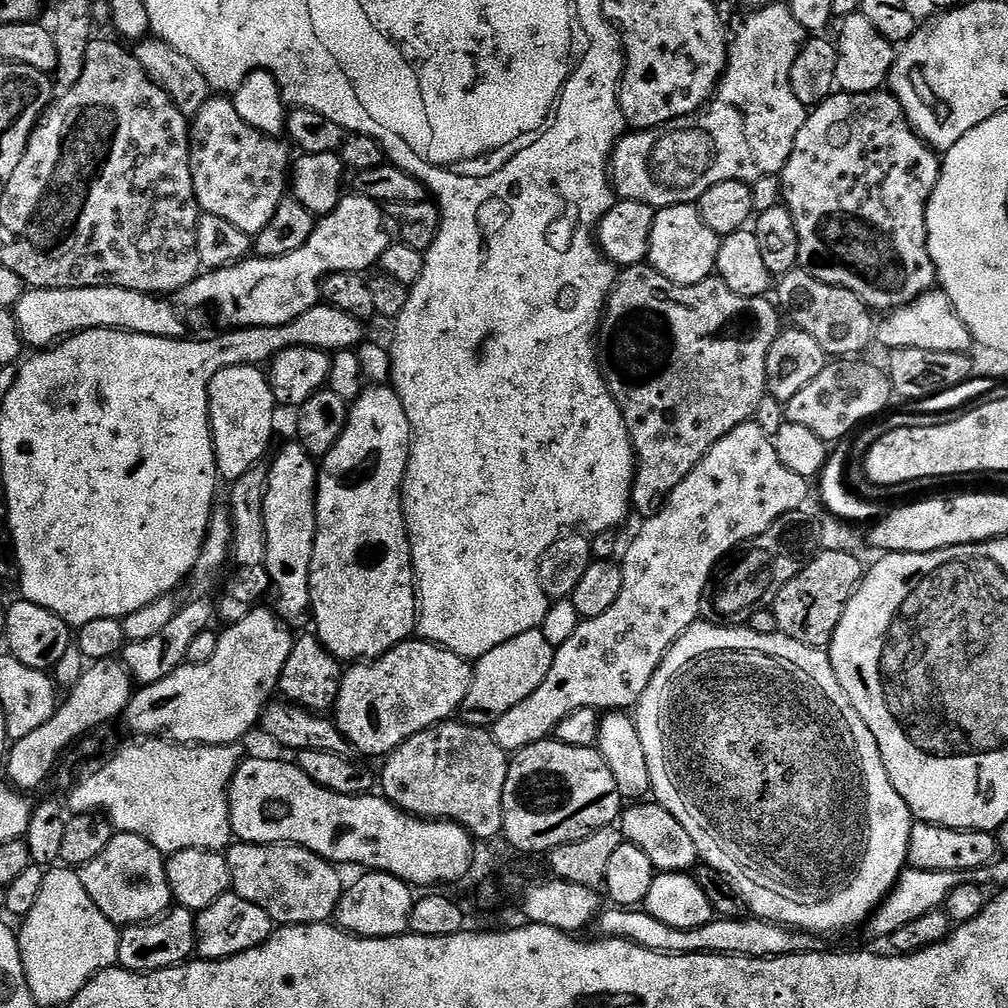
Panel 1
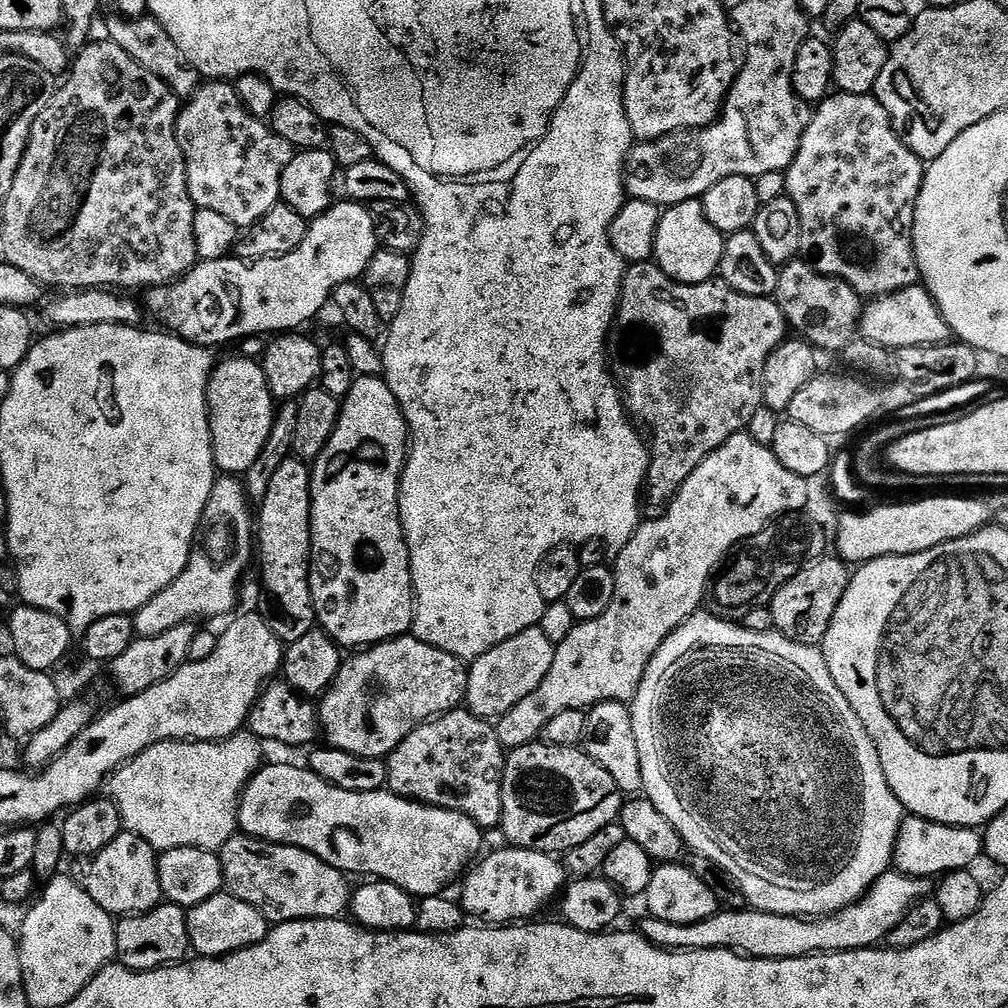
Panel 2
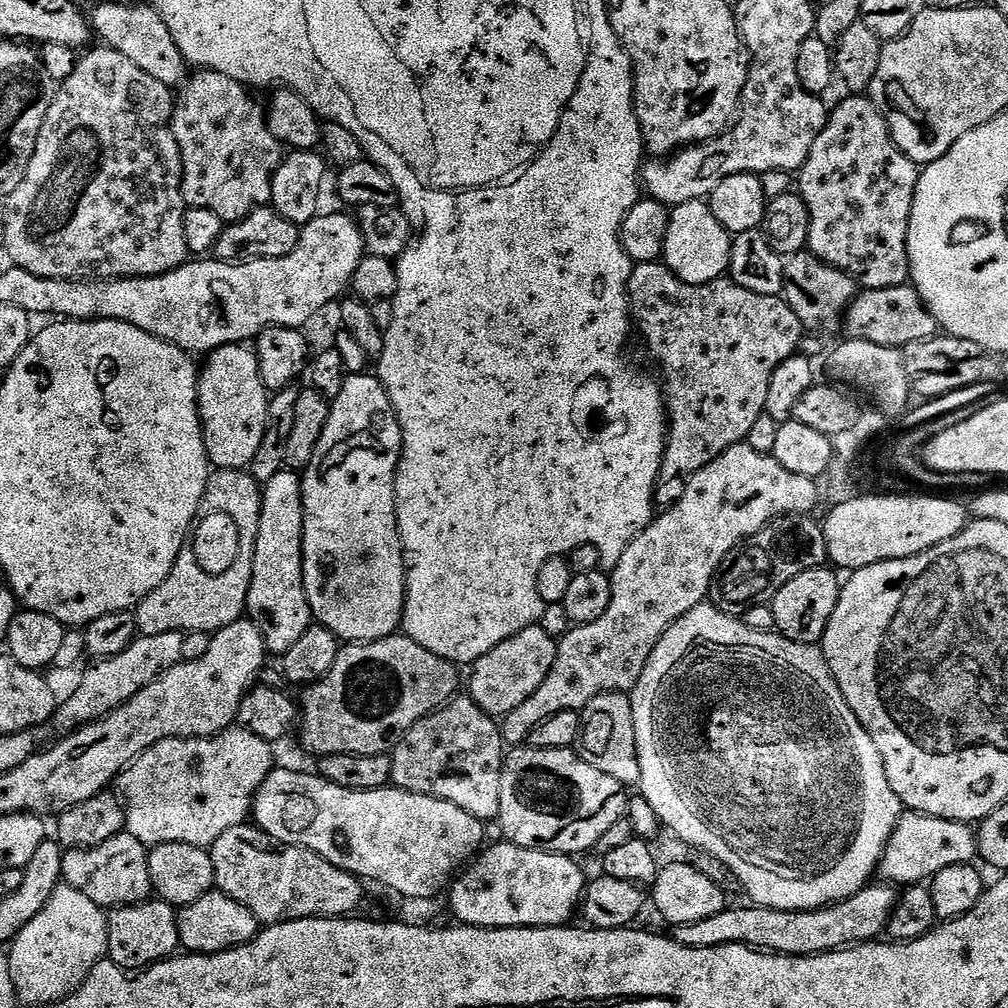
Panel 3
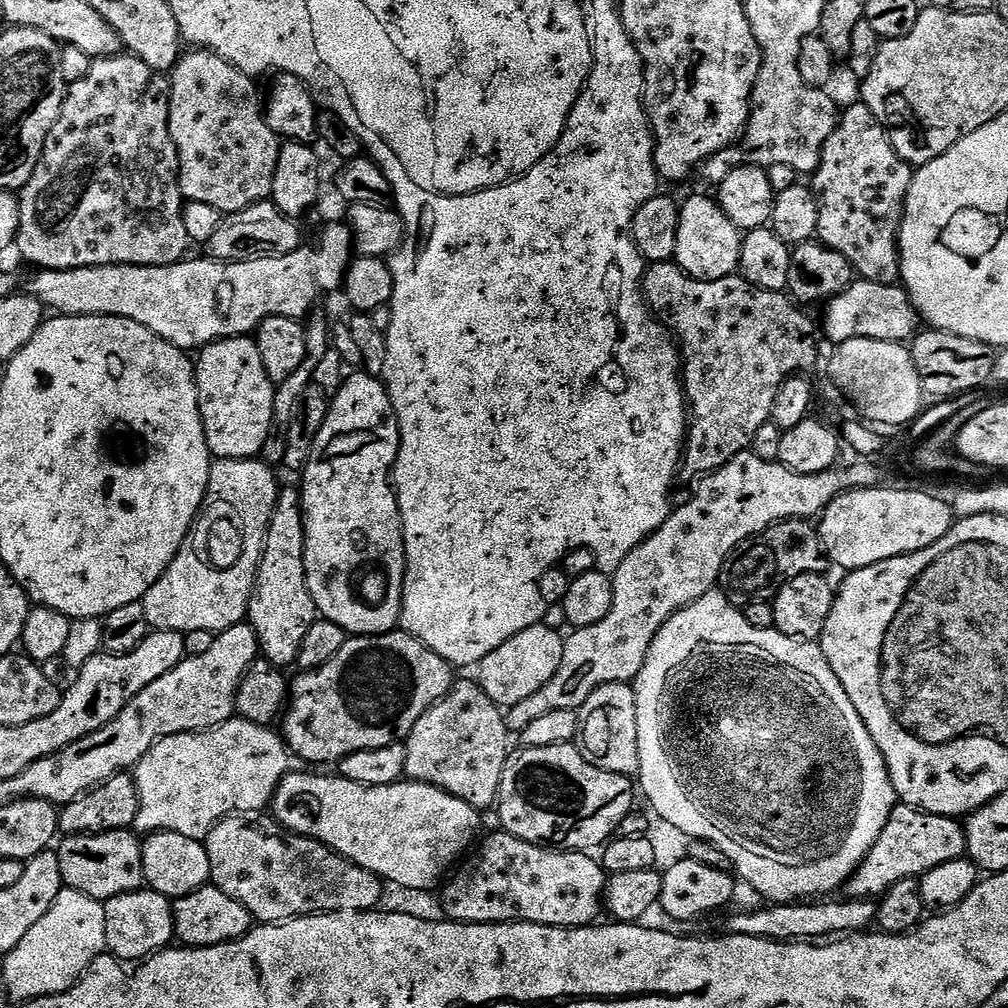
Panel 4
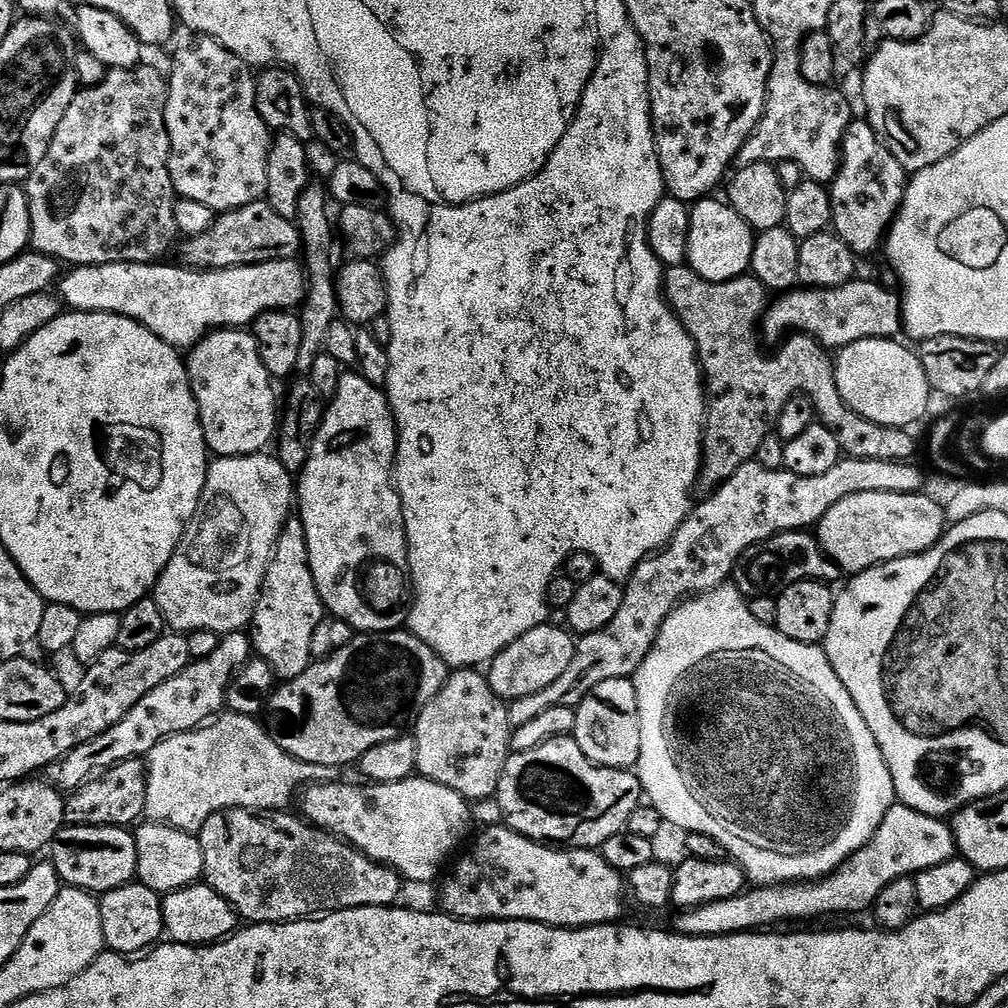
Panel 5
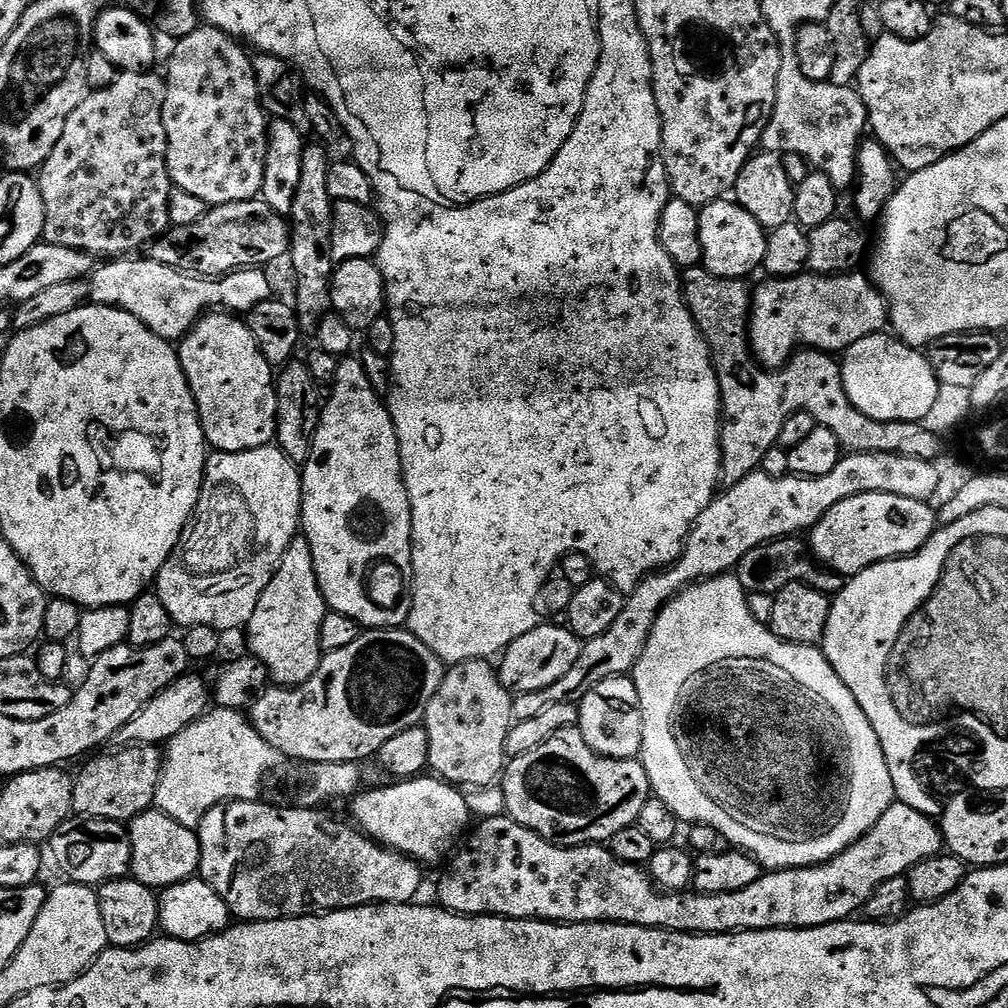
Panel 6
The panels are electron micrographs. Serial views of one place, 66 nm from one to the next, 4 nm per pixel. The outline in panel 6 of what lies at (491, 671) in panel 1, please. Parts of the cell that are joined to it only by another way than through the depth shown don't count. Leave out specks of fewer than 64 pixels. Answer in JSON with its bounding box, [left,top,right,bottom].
[498,622,582,693]

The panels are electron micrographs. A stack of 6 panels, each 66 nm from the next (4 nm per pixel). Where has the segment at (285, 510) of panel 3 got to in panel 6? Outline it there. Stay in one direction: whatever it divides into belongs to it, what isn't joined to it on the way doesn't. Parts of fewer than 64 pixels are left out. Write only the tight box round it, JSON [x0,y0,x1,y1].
[246,534,328,686]

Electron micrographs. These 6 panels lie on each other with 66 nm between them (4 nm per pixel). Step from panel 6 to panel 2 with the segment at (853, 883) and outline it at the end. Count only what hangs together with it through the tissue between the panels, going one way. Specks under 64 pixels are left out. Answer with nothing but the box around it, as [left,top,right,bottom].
[458,815,984,926]

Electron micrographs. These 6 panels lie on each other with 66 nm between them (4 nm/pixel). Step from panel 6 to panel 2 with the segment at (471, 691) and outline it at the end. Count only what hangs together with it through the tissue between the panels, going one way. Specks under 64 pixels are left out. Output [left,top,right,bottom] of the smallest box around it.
[386,706,505,829]

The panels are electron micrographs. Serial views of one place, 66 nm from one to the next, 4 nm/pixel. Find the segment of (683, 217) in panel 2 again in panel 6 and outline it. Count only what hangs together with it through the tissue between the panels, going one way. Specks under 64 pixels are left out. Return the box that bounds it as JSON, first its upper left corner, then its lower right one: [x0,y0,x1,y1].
[698,198,768,280]

